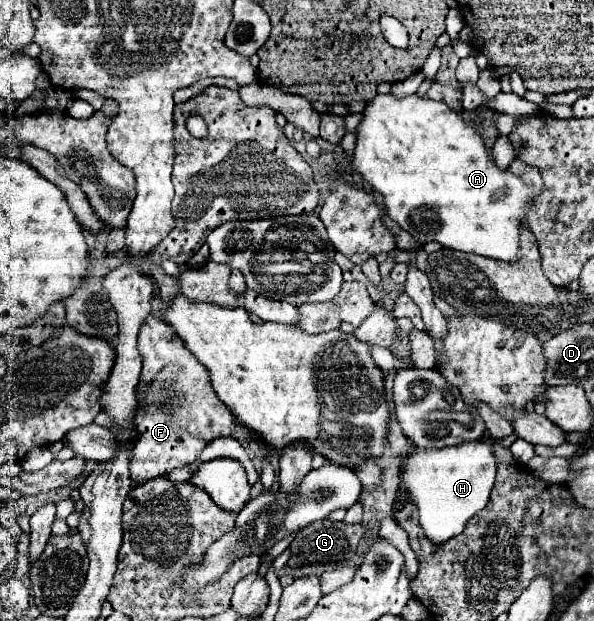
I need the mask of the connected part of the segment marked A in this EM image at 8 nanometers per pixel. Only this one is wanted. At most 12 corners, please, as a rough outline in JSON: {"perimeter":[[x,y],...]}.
{"perimeter":[[378,93],[352,171],[418,243],[520,257],[530,185],[444,103]]}

